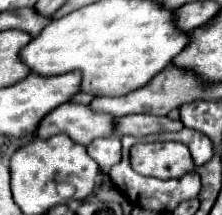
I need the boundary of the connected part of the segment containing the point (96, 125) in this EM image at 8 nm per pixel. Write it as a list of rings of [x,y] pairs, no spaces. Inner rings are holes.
[[[63,103],[41,121],[37,135],[47,139],[51,135],[65,133],[73,141],[89,145],[97,137],[113,135],[113,121],[117,119],[109,117],[107,113],[93,113],[89,105]]]

